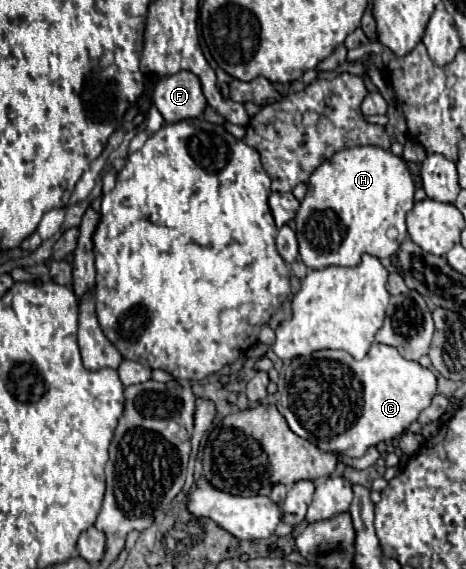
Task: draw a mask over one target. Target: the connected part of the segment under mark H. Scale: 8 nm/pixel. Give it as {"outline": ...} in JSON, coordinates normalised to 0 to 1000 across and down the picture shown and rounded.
{"outline":[[[760,257],[725,264],[670,306],[657,348],[644,355],[631,383],[648,460],[661,471],[687,475],[712,464],[760,467],[773,460],[773,450],[781,443],[815,457],[837,453],[876,418],[871,376],[888,362],[888,334],[893,330],[876,285],[863,274],[850,274],[841,264],[824,264],[815,257]]]}

